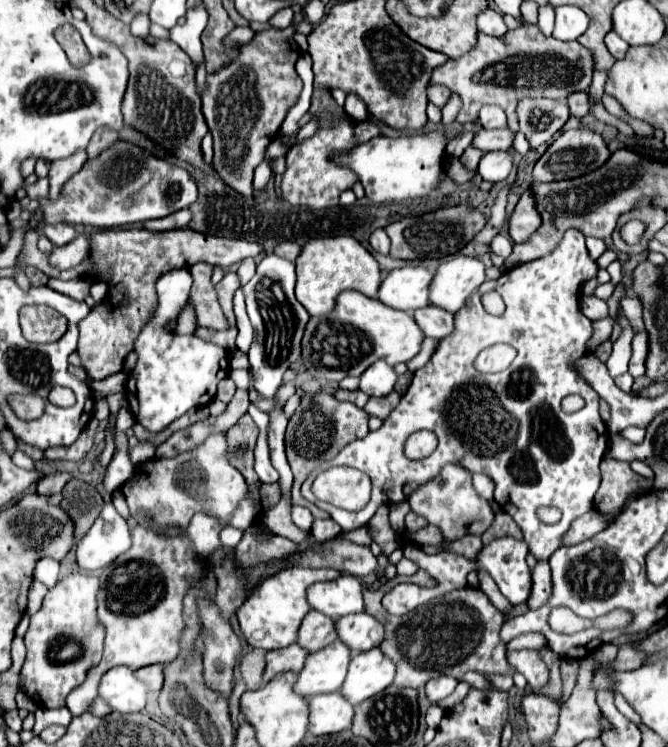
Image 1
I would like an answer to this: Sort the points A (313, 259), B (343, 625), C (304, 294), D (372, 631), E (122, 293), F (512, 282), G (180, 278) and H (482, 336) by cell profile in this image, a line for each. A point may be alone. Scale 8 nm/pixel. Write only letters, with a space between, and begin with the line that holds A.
A C
B D
E
F H
G

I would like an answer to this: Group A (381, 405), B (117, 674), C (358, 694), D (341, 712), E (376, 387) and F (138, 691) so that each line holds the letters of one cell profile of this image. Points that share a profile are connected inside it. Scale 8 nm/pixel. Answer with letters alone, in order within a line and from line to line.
A
B F
C
D
E

